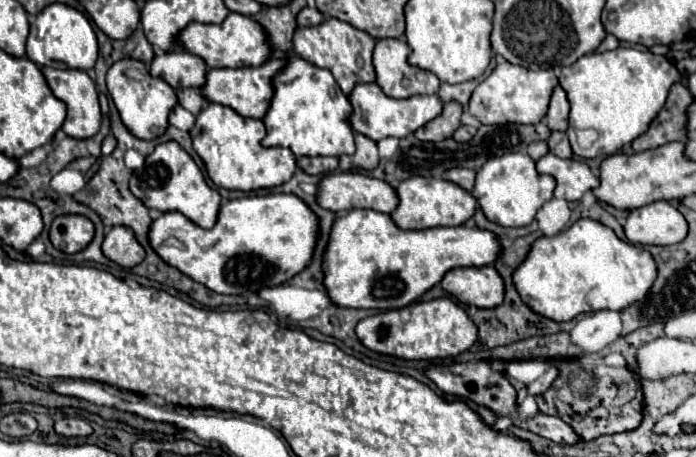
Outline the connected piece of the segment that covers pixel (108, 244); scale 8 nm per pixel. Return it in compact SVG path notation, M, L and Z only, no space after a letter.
M112 227L104 237L102 253L120 267L134 267L144 259L144 249L128 227Z

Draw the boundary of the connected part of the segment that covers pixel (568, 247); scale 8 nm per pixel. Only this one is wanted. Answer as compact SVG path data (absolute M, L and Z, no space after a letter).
M578 219L572 223L566 231L552 235L552 237L538 237L526 255L526 259L518 265L518 269L512 273L514 287L518 289L518 295L534 313L542 317L550 317L552 321L570 321L580 313L610 309L620 311L640 299L646 297L648 289L652 287L656 279L656 261L652 255L632 243L620 241L614 231L594 219Z

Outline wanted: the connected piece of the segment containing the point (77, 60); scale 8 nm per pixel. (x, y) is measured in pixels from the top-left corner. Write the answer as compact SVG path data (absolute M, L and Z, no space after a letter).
M52 3L42 13L38 13L34 25L30 27L30 37L26 41L26 57L36 65L88 71L94 67L98 58L97 37L84 13L62 3Z

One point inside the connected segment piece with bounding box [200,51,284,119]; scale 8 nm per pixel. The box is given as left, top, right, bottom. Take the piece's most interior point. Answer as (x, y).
(247, 90)

